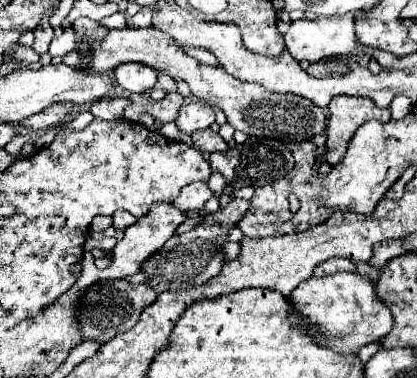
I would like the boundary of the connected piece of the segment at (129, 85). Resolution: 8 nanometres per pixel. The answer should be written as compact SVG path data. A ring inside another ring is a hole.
M119 65L115 69L115 81L117 85L127 91L127 93L145 93L147 89L151 89L157 81L157 71L149 69L147 65Z

